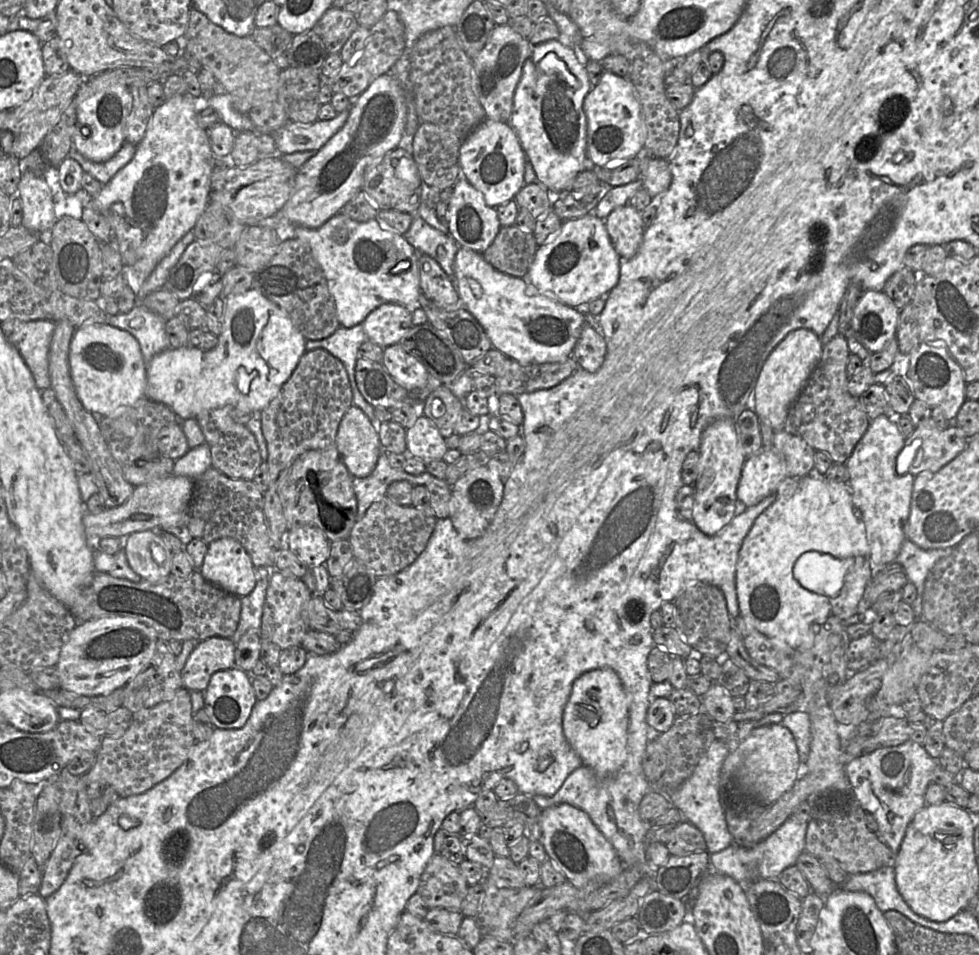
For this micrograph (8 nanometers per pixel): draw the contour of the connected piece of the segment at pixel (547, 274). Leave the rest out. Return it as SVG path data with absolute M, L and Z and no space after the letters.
M588 213L579 218L564 221L559 231L549 241L538 246L534 261L527 273L527 281L539 293L574 307L584 308L590 301L606 296L617 285L623 259L617 254L607 233L604 220Z

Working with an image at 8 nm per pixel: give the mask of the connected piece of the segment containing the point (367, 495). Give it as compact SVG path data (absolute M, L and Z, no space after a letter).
M381 447L381 454L372 474L366 478L353 478L353 489L357 498L357 521L364 517L372 503L386 496L387 488L391 483L405 480L413 486L426 485L432 478L435 477L427 471L421 475L412 475L403 469L394 469Z

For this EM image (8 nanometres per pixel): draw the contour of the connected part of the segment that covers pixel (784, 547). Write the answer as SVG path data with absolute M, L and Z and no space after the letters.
M812 473L810 475L795 478L793 484L788 485L781 496L778 496L776 501L771 504L754 522L750 532L746 536L741 550L739 552L738 563L736 567L736 591L739 604L740 615L747 625L752 626L757 631L771 639L774 645L781 649L786 654L793 654L795 651L806 651L812 648L814 644L815 635L820 627L827 621L832 614L831 601L828 596L818 594L807 588L804 588L794 577L793 569L798 558L805 552L818 551L821 553L830 554L839 559L849 557L866 556L871 561L870 545L867 539L867 532L865 524L859 512L855 509L852 499L852 489L848 483L833 482L825 479L823 475Z

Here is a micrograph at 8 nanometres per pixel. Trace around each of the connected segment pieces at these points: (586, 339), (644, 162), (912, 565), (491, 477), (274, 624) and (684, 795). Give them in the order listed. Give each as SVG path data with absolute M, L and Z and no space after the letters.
M587 316L579 339L572 352L578 367L588 372L596 372L606 358L606 342L600 332L598 318Z
M641 155L640 179L652 198L659 198L667 191L672 181L669 159Z
M905 539L896 558L907 575L909 582L917 588L916 600L912 603L915 616L922 619L922 602L926 578L934 565L948 556L953 548L922 549L912 541Z
M485 461L468 470L452 486L449 518L457 533L464 540L477 539L486 532L503 499L505 481L489 470Z
M273 571L270 574L263 606L260 626L261 639L269 640L281 650L300 646L304 636L309 631L306 624L306 605L312 596L313 593L302 579Z
M714 740L693 773L670 794L670 801L680 810L684 819L702 832L707 846L706 851L710 854L726 849L734 841L725 819L720 784L721 769L729 753L730 750L724 741Z

